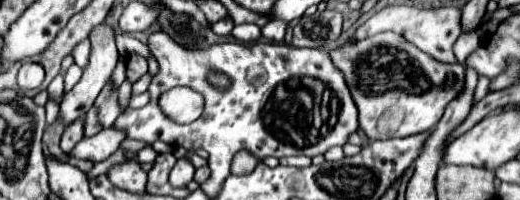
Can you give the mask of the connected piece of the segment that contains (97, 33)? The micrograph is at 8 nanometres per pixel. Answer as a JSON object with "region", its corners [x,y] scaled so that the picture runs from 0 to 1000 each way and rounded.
{"region":[[[190,120],[175,150],[171,170],[171,210],[175,210],[175,280],[171,280],[171,320],[167,340],[160,350],[160,380],[156,400],[140,430],[140,450],[125,460],[121,470],[121,500],[117,500],[117,530],[113,530],[113,600],[129,630],[137,610],[144,610],[148,590],[160,590],[171,540],[179,530],[179,510],[187,500],[190,460],[202,440],[202,420],[210,410],[217,350],[221,350],[221,320],[229,300],[229,260],[221,240],[221,150],[206,120]]]}

